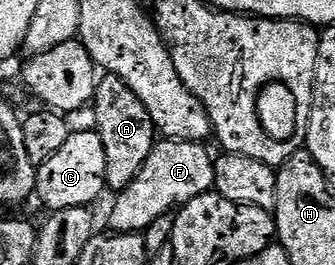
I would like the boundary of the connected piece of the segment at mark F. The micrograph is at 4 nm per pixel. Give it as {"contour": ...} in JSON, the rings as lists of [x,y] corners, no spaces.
{"contour":[[[161,138],[150,157],[146,157],[146,165],[142,165],[138,177],[113,198],[116,200],[108,215],[112,226],[109,228],[122,235],[142,233],[173,208],[179,209],[194,197],[209,194],[216,185],[216,159],[206,148],[204,143]]]}

